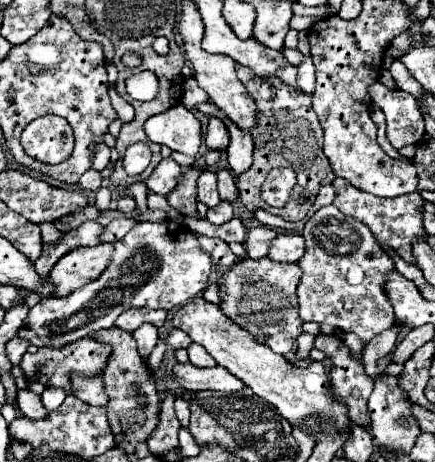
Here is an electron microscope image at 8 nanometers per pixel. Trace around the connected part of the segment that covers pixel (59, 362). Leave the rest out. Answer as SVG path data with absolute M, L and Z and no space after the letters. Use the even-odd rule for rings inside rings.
M82 337L62 349L50 349L50 347L42 347L38 353L26 353L20 367L24 369L24 375L28 379L36 379L40 383L44 383L46 387L60 387L66 393L70 391L70 373L86 373L86 375L96 375L98 371L102 371L108 363L108 357L112 353L112 347L106 343L100 343L92 337Z

